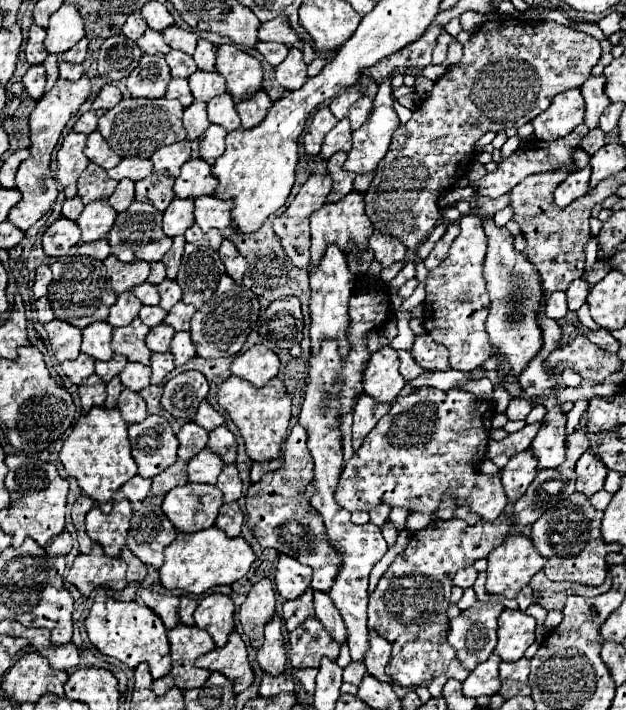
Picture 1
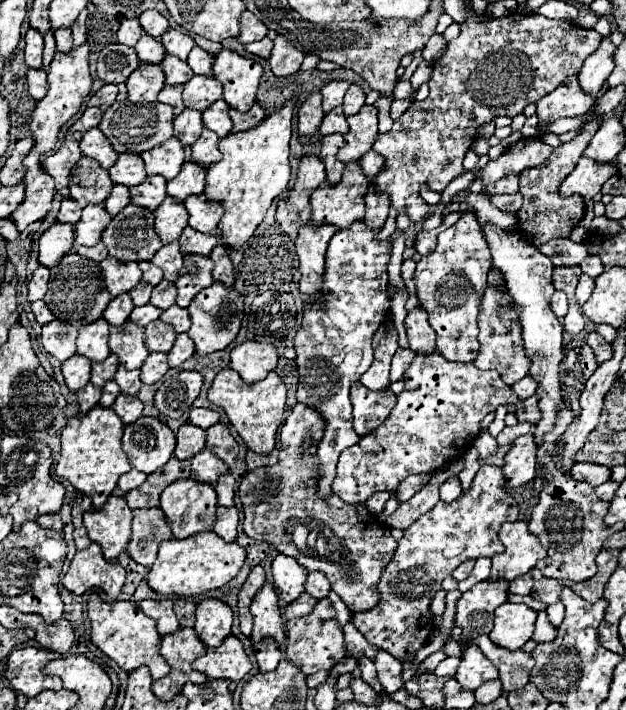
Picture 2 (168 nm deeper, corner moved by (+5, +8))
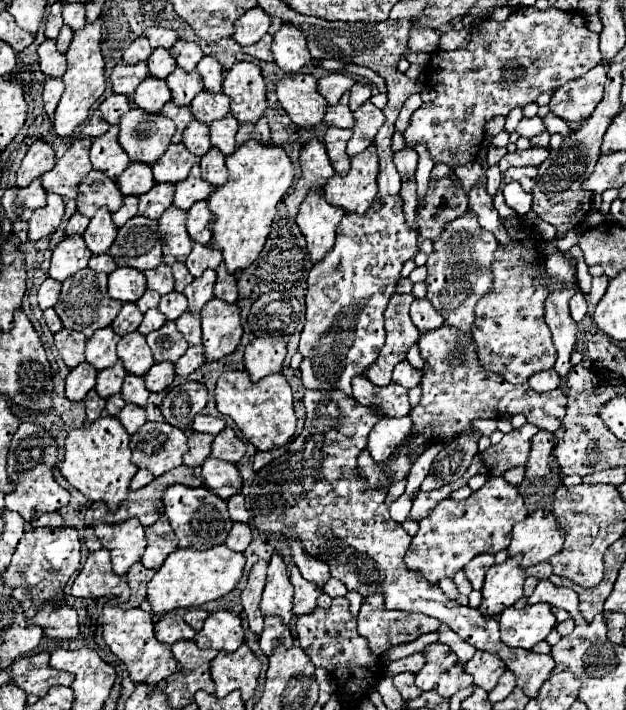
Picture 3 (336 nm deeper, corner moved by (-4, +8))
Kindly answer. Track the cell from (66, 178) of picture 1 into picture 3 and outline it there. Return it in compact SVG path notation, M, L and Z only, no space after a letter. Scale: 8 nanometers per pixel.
M78 138L70 144L66 154L58 158L56 166L46 172L40 180L48 192L54 192L62 198L76 198L78 184L92 170L88 160L88 152L92 146L92 138Z

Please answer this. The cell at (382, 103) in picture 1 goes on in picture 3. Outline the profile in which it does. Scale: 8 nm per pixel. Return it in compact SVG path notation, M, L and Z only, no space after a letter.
M364 102L354 112L354 128L352 128L354 134L346 146L348 156L356 156L356 154L364 152L374 142L374 136L382 124L384 124L382 110L376 108L372 102Z

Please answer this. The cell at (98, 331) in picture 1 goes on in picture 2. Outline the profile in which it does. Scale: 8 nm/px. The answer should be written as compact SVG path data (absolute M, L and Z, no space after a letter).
M103 318L81 326L77 336L77 352L87 356L91 362L105 360L109 356L107 336L109 336L109 324Z

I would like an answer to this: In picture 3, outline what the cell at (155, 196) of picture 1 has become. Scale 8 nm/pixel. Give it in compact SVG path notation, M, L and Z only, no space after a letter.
M156 184L150 192L140 196L140 216L160 220L164 210L172 204L174 186L172 184Z

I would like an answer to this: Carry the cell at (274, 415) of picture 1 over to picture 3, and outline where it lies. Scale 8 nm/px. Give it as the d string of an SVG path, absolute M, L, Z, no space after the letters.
M224 372L214 390L216 408L220 414L230 416L242 430L244 438L252 442L258 450L272 450L286 446L296 432L296 414L292 404L292 390L282 374L270 374L260 382L252 382L248 372Z

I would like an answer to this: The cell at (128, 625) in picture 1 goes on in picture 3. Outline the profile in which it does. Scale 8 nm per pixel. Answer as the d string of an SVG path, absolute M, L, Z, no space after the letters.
M104 608L104 642L106 646L126 664L130 680L134 684L146 684L148 688L160 686L168 676L180 670L178 660L172 656L170 648L154 638L154 620L150 612L140 608Z

